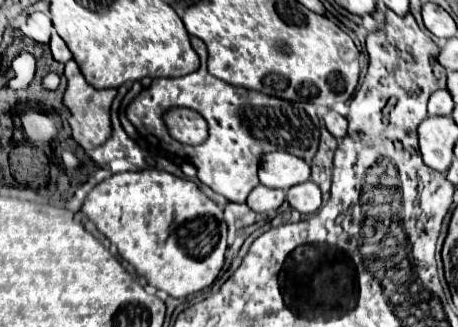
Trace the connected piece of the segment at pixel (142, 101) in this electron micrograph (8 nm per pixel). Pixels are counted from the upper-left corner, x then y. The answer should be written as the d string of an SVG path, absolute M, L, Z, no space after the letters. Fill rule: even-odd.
M191 37L191 45L201 57L201 67L185 77L177 79L153 79L153 83L143 89L135 101L127 107L127 119L137 127L137 131L161 151L177 155L197 167L197 177L203 185L211 187L215 193L227 197L233 203L245 203L263 215L273 215L285 201L285 191L259 185L257 169L261 157L271 151L285 151L297 155L305 161L315 157L319 147L319 117L315 105L283 101L261 91L251 91L243 87L229 85L207 71L207 49L197 37ZM173 107L187 107L203 115L209 125L209 137L201 145L181 145L177 143L163 121L163 115Z

